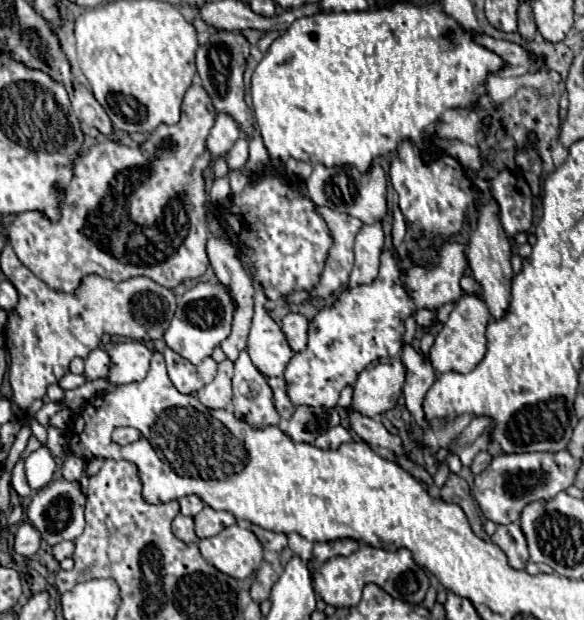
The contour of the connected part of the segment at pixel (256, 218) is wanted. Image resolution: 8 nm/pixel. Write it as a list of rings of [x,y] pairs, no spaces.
[[[274,173],[252,175],[244,191],[234,195],[230,207],[220,213],[226,221],[226,231],[236,241],[240,261],[268,299],[276,301],[294,291],[312,291],[316,287],[332,247],[332,231],[328,231],[328,225],[300,183],[294,183],[292,195],[286,177]]]

